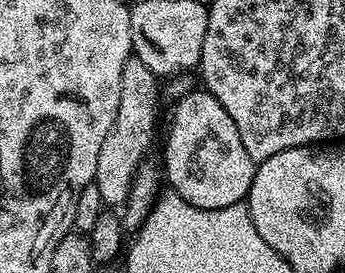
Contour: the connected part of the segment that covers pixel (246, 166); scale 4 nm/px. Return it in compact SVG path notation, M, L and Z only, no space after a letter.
M205 91L188 92L173 104L174 118L166 129L166 150L160 158L169 188L197 209L243 204L250 195L256 163L240 139L232 115Z

